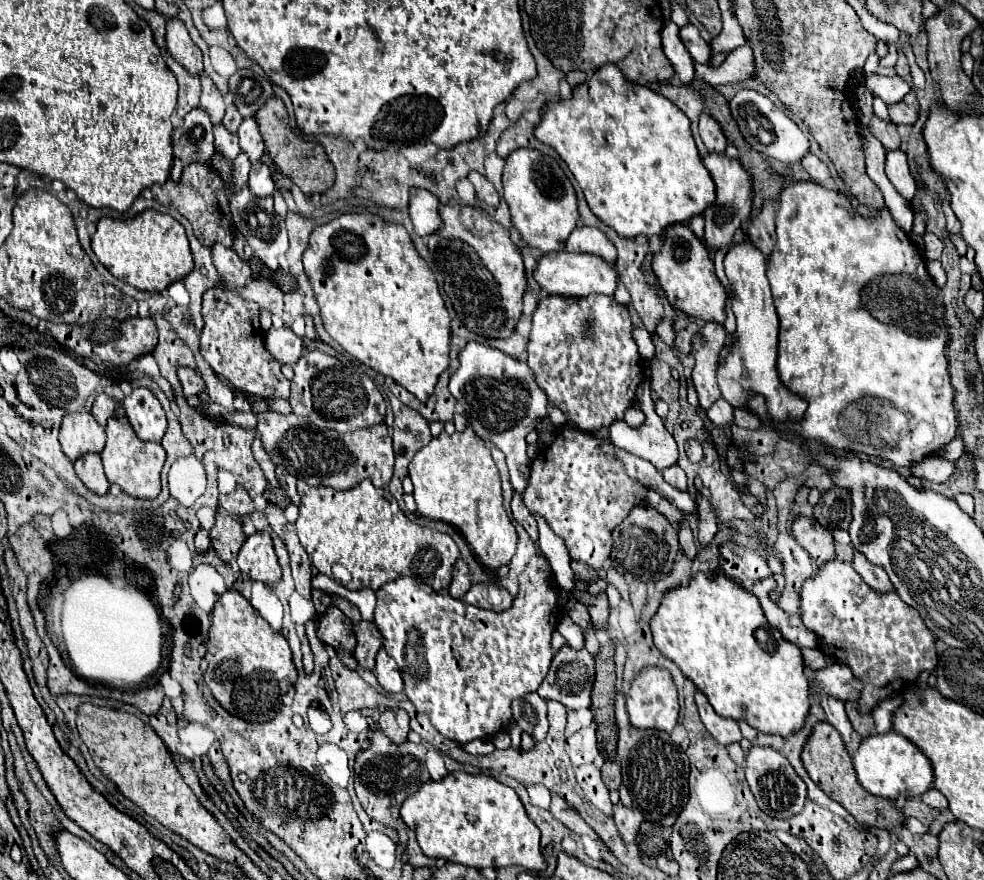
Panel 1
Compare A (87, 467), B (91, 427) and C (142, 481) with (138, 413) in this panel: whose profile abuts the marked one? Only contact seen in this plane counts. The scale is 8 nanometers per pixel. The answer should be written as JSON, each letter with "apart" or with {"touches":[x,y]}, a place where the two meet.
{"A":"apart","B":"apart","C":{"touches":[137,435]}}

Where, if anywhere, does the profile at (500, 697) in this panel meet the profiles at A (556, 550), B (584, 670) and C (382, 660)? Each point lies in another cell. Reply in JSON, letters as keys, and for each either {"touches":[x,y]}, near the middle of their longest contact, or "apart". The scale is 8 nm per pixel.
{"A":{"touches":[549,566]},"B":{"touches":[547,673]},"C":{"touches":[397,666]}}

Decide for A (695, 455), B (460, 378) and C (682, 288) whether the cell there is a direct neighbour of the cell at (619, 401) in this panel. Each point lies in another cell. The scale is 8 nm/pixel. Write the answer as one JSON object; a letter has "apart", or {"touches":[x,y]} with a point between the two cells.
{"A":"apart","B":{"touches":[537,385]},"C":"apart"}

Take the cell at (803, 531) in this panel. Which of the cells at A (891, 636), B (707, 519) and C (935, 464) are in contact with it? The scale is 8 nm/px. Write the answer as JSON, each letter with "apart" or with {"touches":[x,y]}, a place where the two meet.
{"A":{"touches":[826,562]},"B":"apart","C":"apart"}

